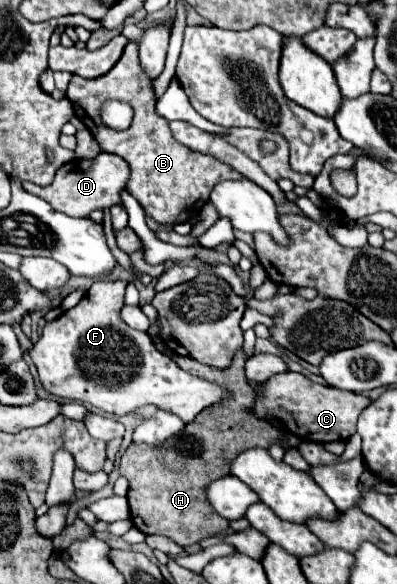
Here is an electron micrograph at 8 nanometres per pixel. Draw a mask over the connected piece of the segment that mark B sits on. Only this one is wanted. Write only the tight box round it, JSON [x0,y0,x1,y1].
[68,42,244,226]

